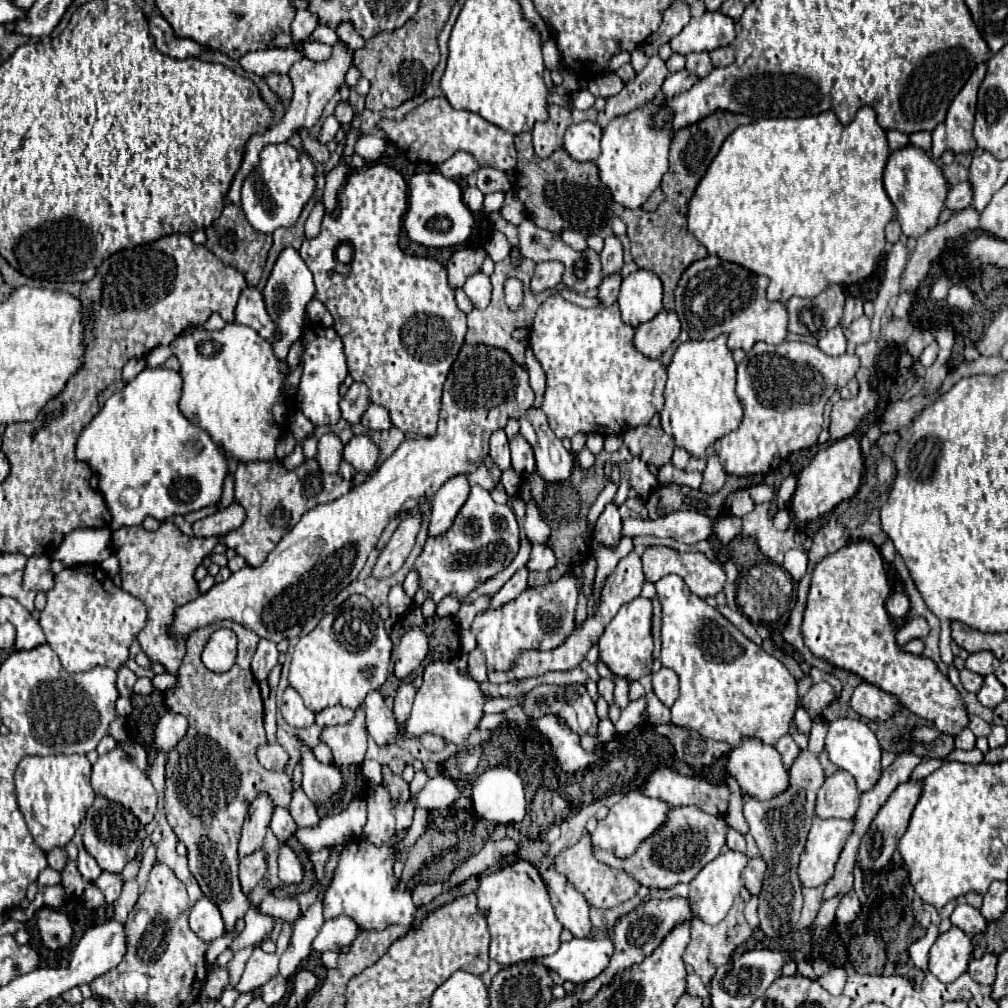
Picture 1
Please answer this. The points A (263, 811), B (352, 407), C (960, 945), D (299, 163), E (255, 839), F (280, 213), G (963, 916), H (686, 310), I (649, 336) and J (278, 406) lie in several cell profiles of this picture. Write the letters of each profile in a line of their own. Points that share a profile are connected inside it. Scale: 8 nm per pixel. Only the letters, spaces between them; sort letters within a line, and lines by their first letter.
A E
B
C
D F
G
H
I
J

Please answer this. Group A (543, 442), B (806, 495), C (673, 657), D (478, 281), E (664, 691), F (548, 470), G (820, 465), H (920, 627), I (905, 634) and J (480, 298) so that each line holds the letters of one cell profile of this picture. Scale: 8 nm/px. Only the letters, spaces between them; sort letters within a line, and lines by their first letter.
A F
B G
C
D J
E
H I

